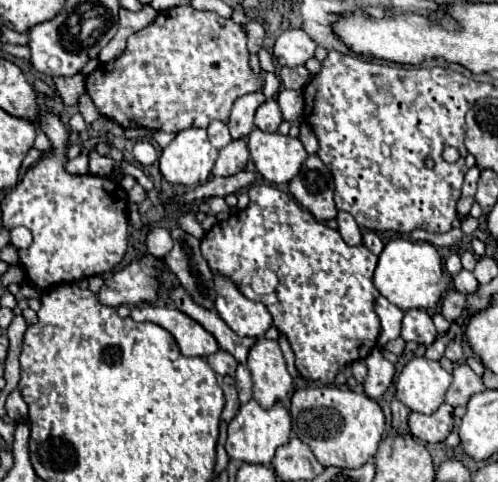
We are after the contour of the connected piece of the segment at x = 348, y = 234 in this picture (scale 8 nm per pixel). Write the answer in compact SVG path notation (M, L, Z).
M338 212L336 222L338 222L338 232L342 234L342 238L344 238L346 244L350 244L350 246L362 244L362 234L360 234L358 224L356 224L356 220L352 218L352 214L348 214L348 212Z

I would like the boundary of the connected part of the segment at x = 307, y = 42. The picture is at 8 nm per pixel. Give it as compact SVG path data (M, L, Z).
M302 28L286 30L278 36L274 44L274 58L280 66L300 66L314 56L316 42L308 38Z

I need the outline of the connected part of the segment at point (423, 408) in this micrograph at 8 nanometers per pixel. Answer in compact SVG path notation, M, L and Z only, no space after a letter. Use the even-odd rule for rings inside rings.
M412 358L398 376L396 398L412 412L432 414L444 402L452 374L440 362L428 358Z

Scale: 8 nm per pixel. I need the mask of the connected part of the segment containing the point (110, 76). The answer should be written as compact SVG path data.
M178 6L158 12L156 20L128 38L126 50L120 58L100 64L86 78L86 92L96 104L98 112L122 128L150 128L164 132L180 132L192 126L208 128L212 120L228 122L230 110L238 96L262 90L262 78L248 66L246 34L240 24L218 16L216 12L200 12L192 6Z

